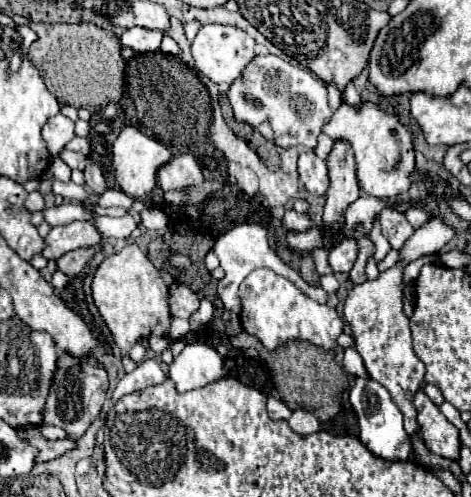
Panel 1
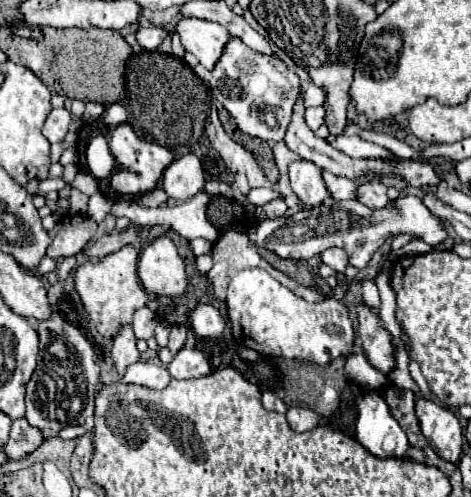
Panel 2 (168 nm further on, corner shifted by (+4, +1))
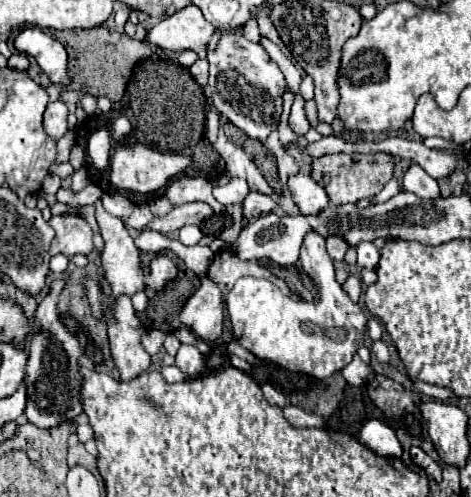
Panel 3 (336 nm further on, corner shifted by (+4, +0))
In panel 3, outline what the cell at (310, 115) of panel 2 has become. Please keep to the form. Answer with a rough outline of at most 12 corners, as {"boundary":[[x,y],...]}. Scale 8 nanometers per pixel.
{"boundary":[[295,97],[289,127],[297,135],[305,135],[309,131],[309,121],[303,111],[305,99]]}

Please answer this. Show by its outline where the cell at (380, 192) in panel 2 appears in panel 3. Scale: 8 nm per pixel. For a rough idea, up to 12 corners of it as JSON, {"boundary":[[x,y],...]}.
{"boundary":[[389,153],[313,159],[333,205],[357,203],[395,175]]}

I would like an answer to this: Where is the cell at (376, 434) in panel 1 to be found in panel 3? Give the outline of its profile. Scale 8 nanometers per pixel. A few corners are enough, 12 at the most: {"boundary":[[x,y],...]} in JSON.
{"boundary":[[379,419],[363,425],[359,441],[383,457],[401,457],[395,431]]}

